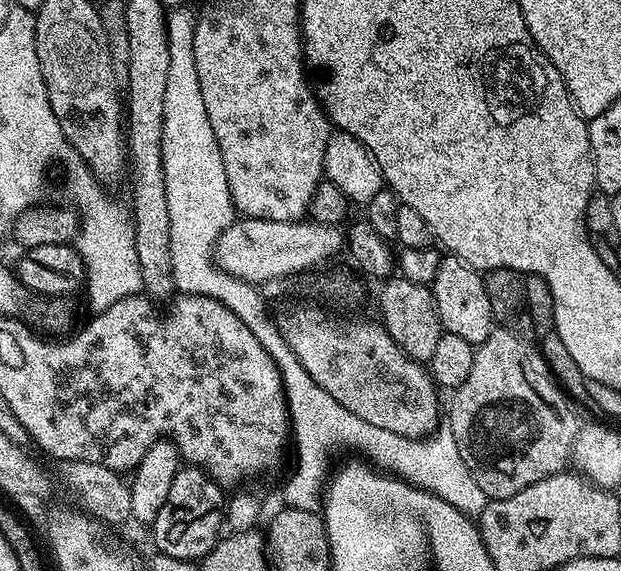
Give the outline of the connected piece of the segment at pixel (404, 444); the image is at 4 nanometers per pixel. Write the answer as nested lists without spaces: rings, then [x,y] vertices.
[[[172,23],[168,31],[168,48],[171,57],[169,58],[168,82],[165,85],[164,128],[163,133],[161,134],[161,158],[163,159],[165,198],[168,200],[169,238],[171,239],[171,272],[174,280],[174,287],[178,289],[180,293],[189,296],[208,296],[217,302],[221,302],[229,310],[233,310],[233,314],[237,314],[237,318],[241,318],[241,322],[245,322],[245,326],[249,326],[249,330],[253,330],[253,338],[257,338],[257,342],[261,342],[261,346],[265,346],[265,354],[269,354],[269,358],[273,358],[273,362],[281,374],[281,382],[283,383],[283,389],[285,390],[285,398],[287,399],[287,409],[289,410],[289,418],[291,419],[291,435],[289,440],[293,445],[293,452],[295,448],[295,472],[289,473],[287,481],[283,484],[282,503],[288,508],[315,512],[316,509],[320,507],[321,497],[325,492],[325,481],[329,476],[329,467],[327,468],[327,463],[330,462],[331,455],[333,455],[338,448],[356,448],[356,450],[360,452],[356,453],[358,453],[360,457],[366,458],[370,461],[374,467],[390,475],[398,476],[401,480],[408,480],[409,483],[417,485],[418,488],[424,488],[426,492],[432,492],[437,498],[441,498],[445,502],[449,502],[449,506],[453,506],[457,510],[461,510],[461,514],[465,514],[466,516],[472,518],[478,518],[482,514],[482,511],[485,510],[489,498],[485,494],[485,490],[481,490],[481,486],[477,486],[477,478],[473,478],[473,474],[469,474],[469,466],[465,466],[465,458],[461,458],[461,450],[457,450],[457,438],[453,438],[450,427],[439,426],[433,433],[431,433],[431,435],[424,436],[423,439],[402,437],[401,434],[393,434],[392,431],[381,430],[380,427],[371,426],[368,422],[365,422],[364,419],[357,418],[357,415],[353,414],[352,411],[345,410],[344,406],[341,406],[340,402],[337,402],[336,398],[333,398],[331,394],[327,394],[325,390],[323,390],[321,386],[319,386],[317,382],[309,376],[309,372],[305,370],[305,367],[301,364],[300,359],[293,354],[293,350],[289,348],[289,343],[285,342],[285,338],[282,337],[281,330],[278,329],[276,317],[272,315],[271,312],[270,314],[267,313],[267,308],[269,308],[268,301],[264,300],[261,295],[257,294],[256,285],[238,280],[237,277],[233,277],[228,273],[223,272],[222,269],[219,268],[219,265],[216,264],[215,246],[221,238],[223,232],[237,219],[235,203],[229,194],[229,178],[225,178],[225,162],[221,162],[221,150],[217,146],[217,138],[213,134],[213,126],[209,126],[209,114],[205,114],[205,98],[201,98],[201,82],[197,82],[197,62],[193,56],[193,31],[185,30],[185,32],[183,32],[181,25]]]

